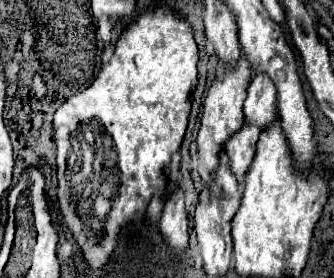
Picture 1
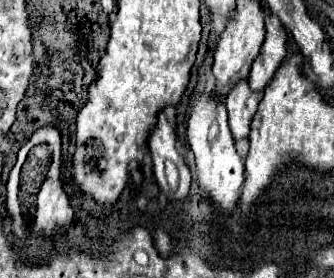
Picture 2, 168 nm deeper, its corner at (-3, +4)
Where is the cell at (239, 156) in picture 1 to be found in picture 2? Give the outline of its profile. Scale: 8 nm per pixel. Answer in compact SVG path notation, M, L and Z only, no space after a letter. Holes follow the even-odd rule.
M240 80L228 92L224 104L228 108L228 122L230 122L232 136L236 140L248 138L250 122L254 118L254 112L260 100L262 100L262 92L252 92L252 88L248 86L248 80Z

